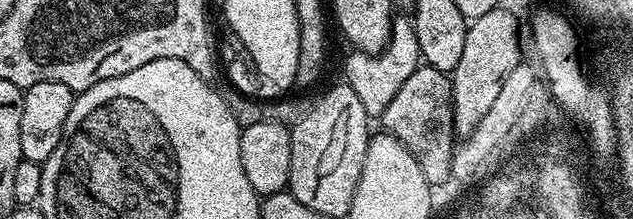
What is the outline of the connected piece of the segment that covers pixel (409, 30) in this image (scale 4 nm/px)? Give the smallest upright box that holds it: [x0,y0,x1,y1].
[344,18,423,117]

